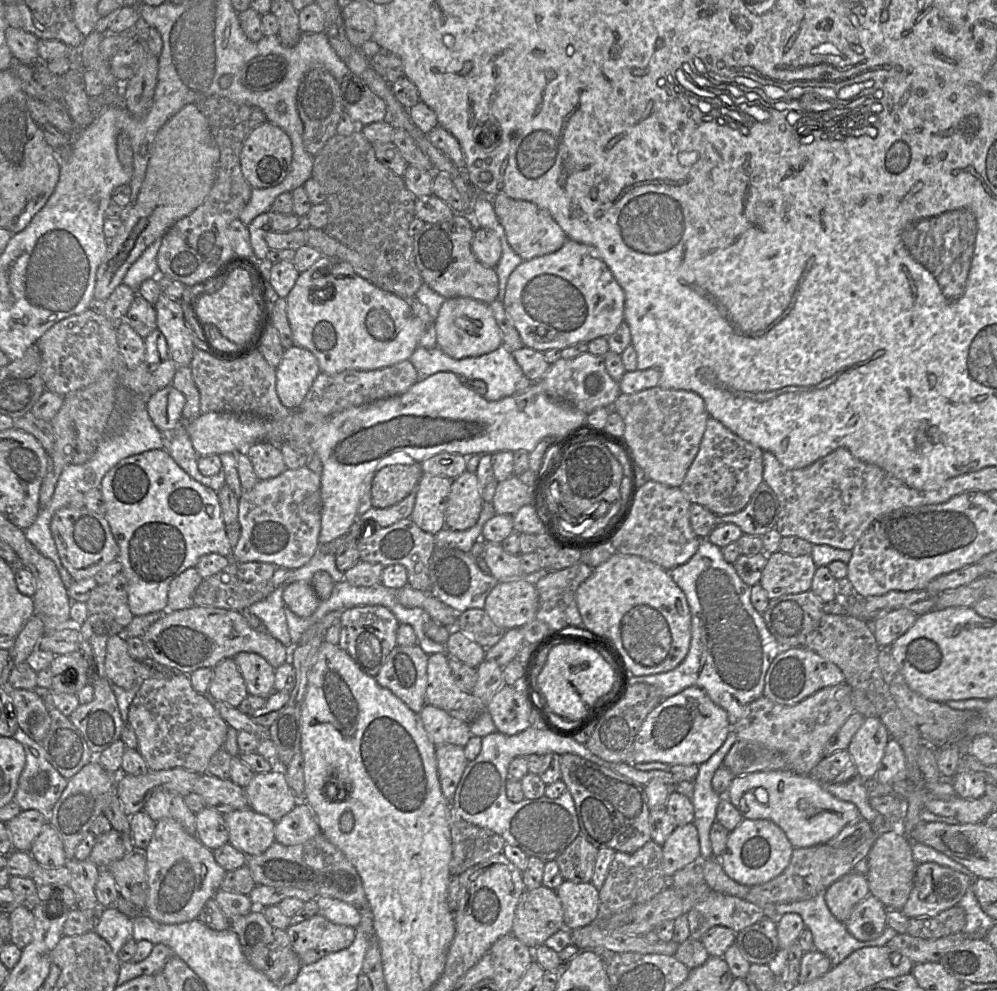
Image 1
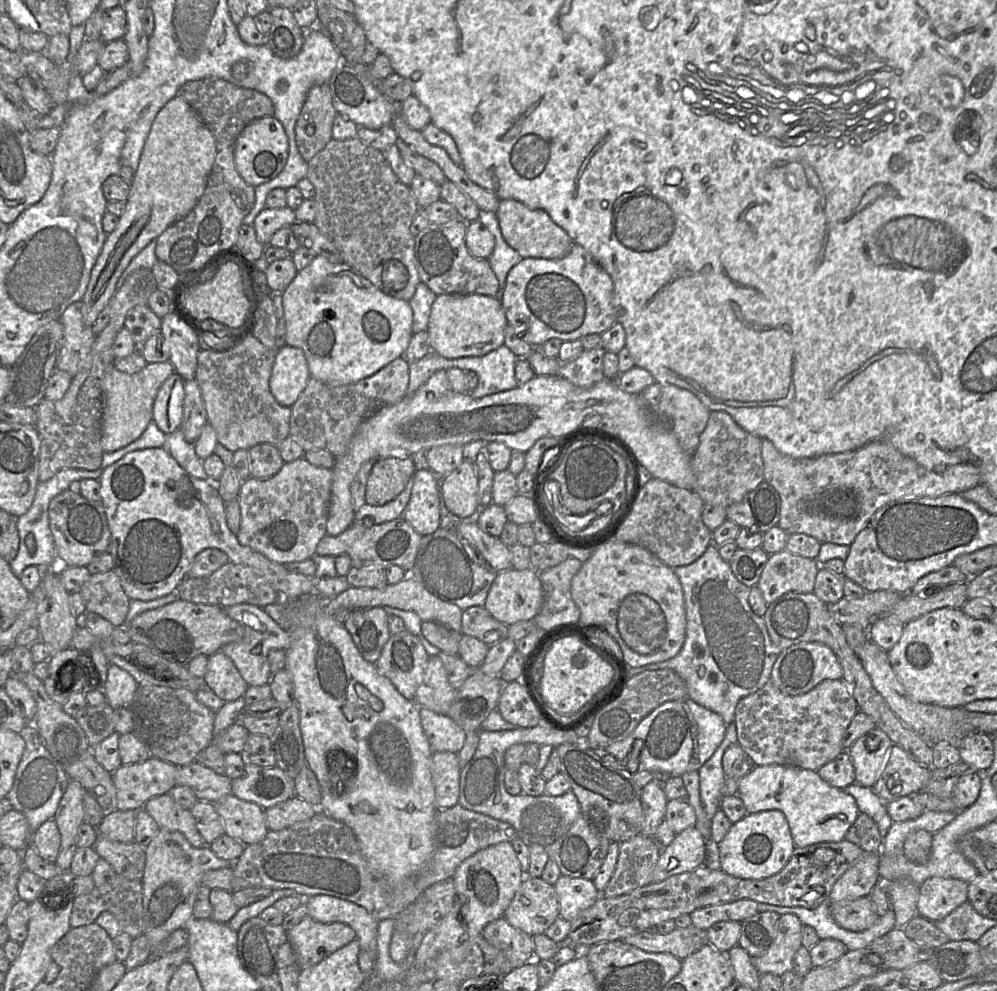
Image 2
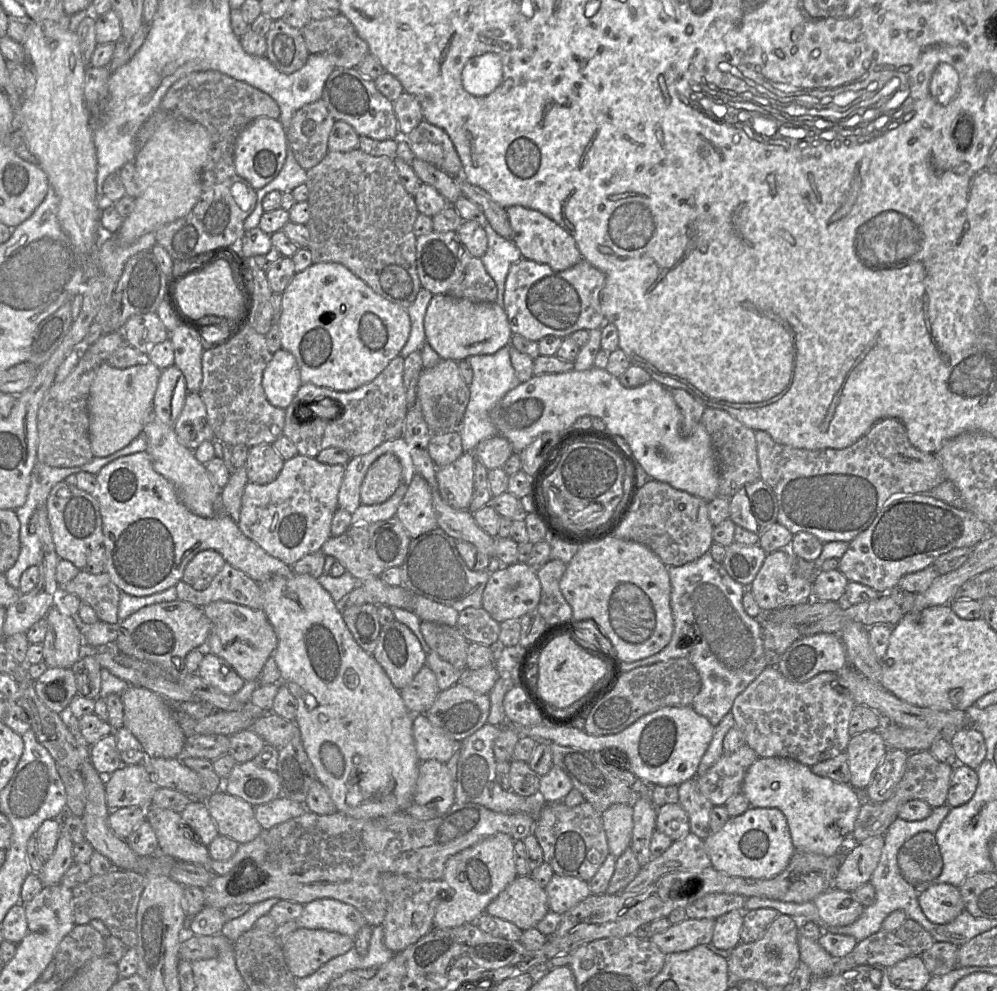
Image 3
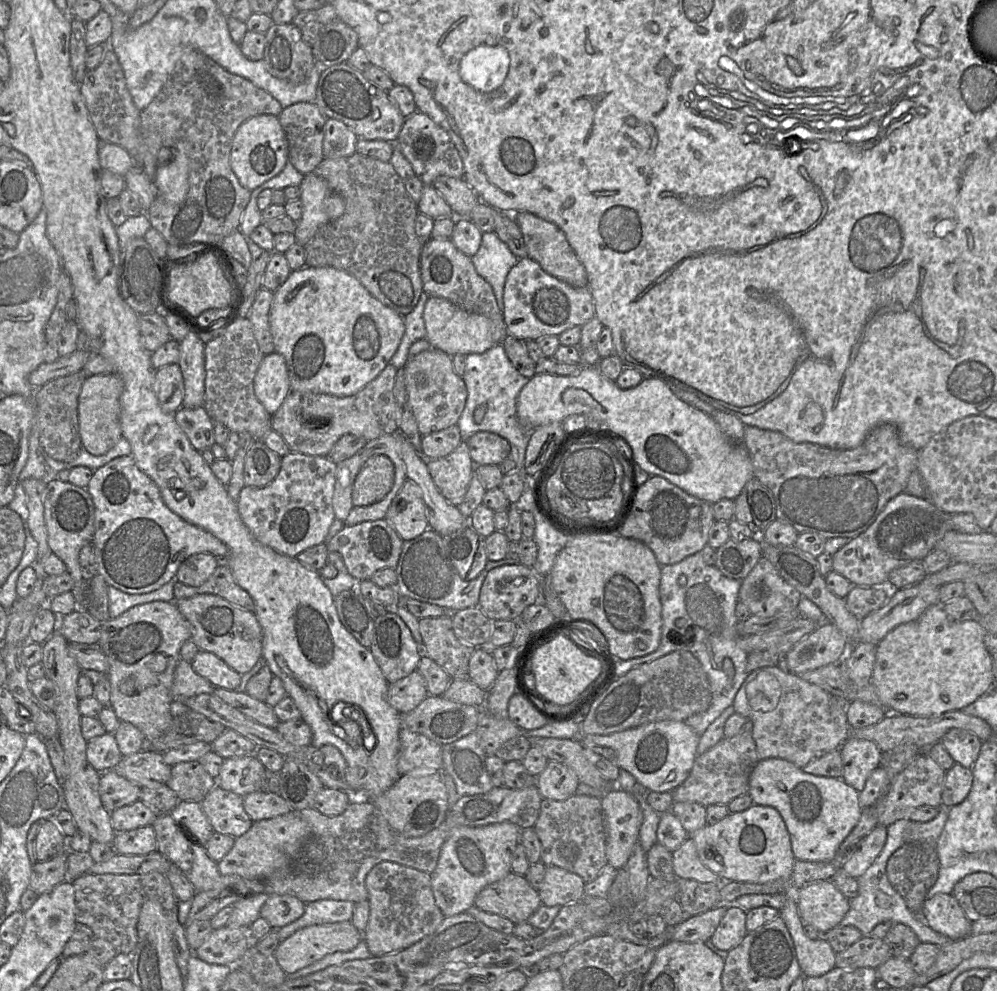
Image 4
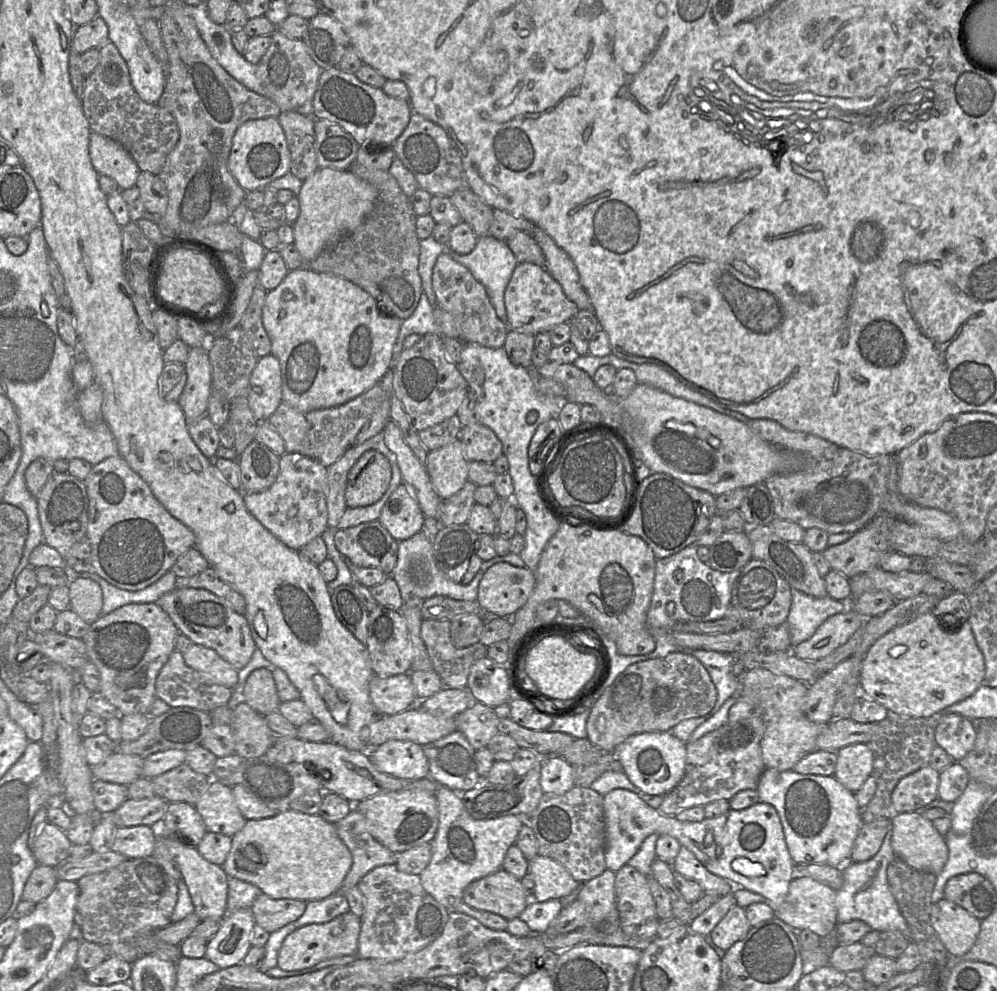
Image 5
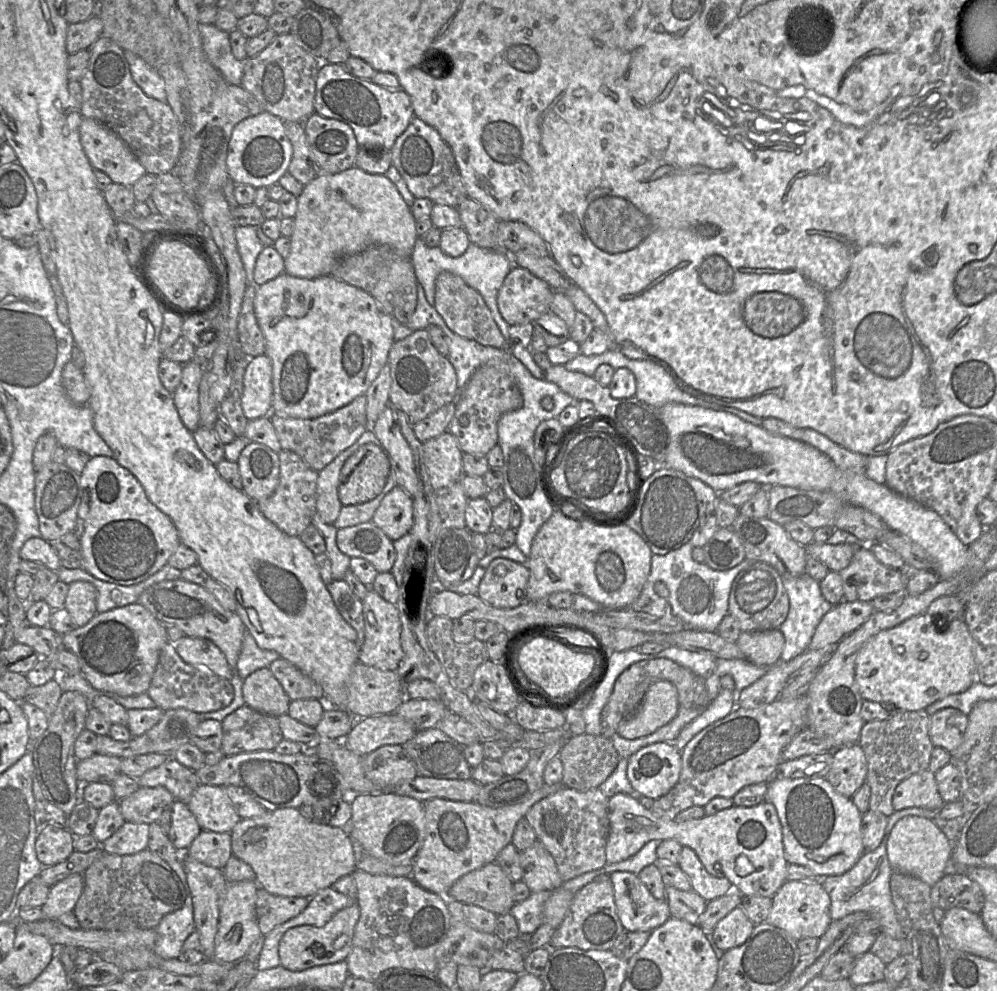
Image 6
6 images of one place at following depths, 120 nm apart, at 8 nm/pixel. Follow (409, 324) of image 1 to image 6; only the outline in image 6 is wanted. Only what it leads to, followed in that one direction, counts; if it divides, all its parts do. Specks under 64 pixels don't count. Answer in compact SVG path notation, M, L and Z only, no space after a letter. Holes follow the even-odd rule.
M285 272L275 279L256 288L254 312L258 325L265 338L265 354L272 361L273 400L271 413L292 418L313 419L330 413L365 394L366 390L379 374L381 368L388 364L389 350L394 342L392 316L385 313L375 299L364 290L352 286L332 275L319 276L313 279L298 278Z

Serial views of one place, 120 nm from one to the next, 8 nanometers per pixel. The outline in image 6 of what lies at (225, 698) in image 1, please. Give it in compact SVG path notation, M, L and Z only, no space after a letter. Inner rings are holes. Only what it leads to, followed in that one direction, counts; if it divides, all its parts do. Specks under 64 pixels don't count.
M184 635L173 644L184 662L204 667L231 681L234 670L229 666L221 650L211 640Z

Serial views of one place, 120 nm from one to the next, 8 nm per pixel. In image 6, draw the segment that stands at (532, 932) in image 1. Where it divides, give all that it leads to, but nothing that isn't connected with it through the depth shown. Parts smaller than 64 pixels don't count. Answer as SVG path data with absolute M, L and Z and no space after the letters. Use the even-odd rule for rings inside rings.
M488 863L460 877L445 895L465 904L473 904L495 913L509 913L515 904L514 882L496 863Z

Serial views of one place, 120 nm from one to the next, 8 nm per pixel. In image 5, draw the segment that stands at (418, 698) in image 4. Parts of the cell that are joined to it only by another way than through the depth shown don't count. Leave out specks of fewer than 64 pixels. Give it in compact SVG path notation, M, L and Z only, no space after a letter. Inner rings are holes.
M409 673L390 677L374 675L369 683L369 695L378 715L398 714L419 701Z

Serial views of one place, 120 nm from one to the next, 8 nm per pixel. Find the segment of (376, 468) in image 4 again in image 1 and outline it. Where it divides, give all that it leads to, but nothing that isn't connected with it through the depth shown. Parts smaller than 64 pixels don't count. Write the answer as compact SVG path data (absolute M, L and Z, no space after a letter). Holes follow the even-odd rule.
M418 462L386 465L377 470L371 482L371 504L387 508L407 497L419 483L423 471Z

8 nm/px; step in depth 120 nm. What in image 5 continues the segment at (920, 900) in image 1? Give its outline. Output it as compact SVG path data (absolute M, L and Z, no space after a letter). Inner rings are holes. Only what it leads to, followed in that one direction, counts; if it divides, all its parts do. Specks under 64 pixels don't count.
M945 898L931 905L931 922L952 956L966 954L980 933L981 920Z

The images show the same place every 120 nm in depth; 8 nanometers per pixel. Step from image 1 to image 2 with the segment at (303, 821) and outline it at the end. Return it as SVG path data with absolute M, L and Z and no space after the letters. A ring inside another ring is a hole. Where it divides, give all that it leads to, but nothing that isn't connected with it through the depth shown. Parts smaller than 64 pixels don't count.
M294 795L287 801L264 811L268 829L278 831L311 818L319 810Z

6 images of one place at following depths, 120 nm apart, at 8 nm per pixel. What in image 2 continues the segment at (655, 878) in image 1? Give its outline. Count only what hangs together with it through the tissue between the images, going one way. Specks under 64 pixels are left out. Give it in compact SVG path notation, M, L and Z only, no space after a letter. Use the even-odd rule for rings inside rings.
M638 834L620 843L615 870L601 895L616 897L651 884L659 856L653 837Z

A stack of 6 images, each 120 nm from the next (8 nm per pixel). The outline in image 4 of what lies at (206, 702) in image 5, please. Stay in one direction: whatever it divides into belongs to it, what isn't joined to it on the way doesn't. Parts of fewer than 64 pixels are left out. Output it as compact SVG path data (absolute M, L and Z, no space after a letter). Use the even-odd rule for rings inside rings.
M180 659L172 684L173 700L184 703L187 699L199 694L213 694L215 687L205 678L198 675L191 664Z

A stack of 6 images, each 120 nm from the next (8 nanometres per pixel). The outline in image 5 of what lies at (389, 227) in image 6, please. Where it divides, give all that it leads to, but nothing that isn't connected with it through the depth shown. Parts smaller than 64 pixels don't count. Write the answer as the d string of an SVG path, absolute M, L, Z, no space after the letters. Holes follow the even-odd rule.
M318 168L303 181L297 195L300 214L293 225L294 245L304 265L315 259L325 248L354 231L371 212L377 198L376 189L349 169Z

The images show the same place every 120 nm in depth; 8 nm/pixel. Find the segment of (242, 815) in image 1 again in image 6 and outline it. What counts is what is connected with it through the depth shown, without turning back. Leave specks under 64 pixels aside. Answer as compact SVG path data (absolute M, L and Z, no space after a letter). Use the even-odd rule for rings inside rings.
M200 784L186 804L203 830L230 833L241 820L220 786Z

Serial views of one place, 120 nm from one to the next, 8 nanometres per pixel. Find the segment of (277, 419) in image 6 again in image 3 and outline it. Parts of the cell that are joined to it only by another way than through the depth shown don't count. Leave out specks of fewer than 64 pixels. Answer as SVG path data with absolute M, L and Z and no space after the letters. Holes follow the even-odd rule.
M400 355L389 364L372 381L351 391L336 391L312 383L302 384L297 394L285 409L285 425L283 435L289 438L297 447L298 454L316 457L317 454L329 447L345 450L350 457L367 454L381 443L402 436L407 414L406 392L403 384L404 358ZM310 406L335 409L337 416L333 419L314 417Z

